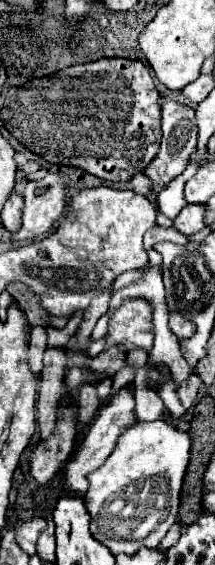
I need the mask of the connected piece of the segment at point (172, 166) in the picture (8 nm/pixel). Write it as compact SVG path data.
M162 101L162 141L158 155L150 161L148 169L144 169L144 175L152 181L150 195L146 195L150 201L156 201L156 193L160 193L174 177L178 177L188 163L188 157L196 151L196 137L198 137L198 125L194 109L188 105L180 105L176 101Z

